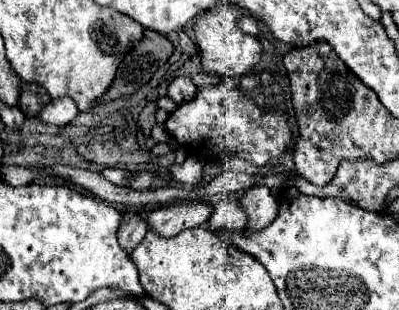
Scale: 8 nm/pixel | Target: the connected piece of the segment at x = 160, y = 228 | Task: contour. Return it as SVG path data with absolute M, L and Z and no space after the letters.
M183 203L183 205L171 205L165 209L149 211L145 221L149 231L169 239L179 235L185 229L201 227L209 219L211 211L213 209L203 203Z

